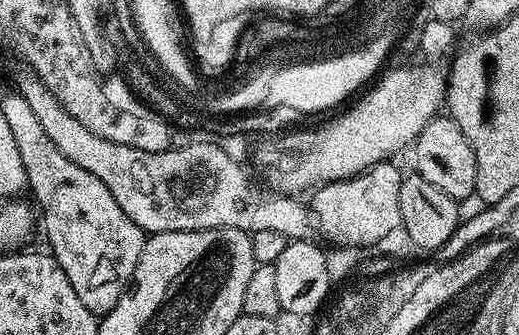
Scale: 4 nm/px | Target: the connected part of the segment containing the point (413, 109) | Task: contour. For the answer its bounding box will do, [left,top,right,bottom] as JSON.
[258,65,447,196]

